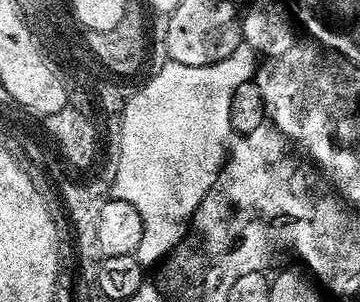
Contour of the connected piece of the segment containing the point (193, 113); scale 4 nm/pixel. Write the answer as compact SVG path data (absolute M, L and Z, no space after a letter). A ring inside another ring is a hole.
M241 43L233 53L226 55L226 59L218 63L210 63L206 67L188 67L188 91L178 91L178 103L164 107L160 113L156 113L156 119L150 119L150 123L144 123L140 127L136 123L128 123L126 116L123 156L114 161L113 183L120 198L130 203L130 207L134 207L138 215L142 215L142 240L134 254L141 266L159 266L183 241L184 234L189 232L192 216L196 214L196 208L220 173L234 137L230 123L230 99L234 99L234 91L238 91L242 83L257 76L256 61L258 54Z

